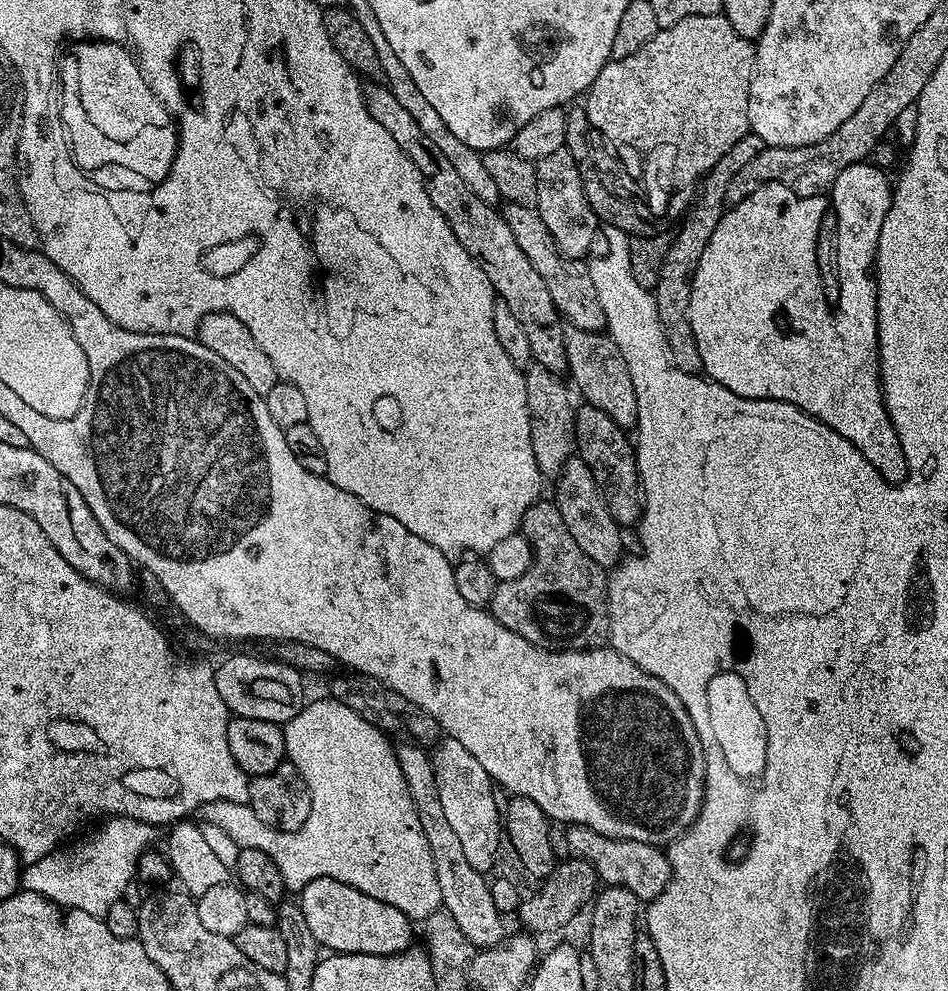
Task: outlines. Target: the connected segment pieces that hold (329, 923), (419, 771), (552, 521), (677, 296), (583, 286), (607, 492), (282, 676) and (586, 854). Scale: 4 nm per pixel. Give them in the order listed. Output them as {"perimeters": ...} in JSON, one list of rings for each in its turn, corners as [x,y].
{"perimeters":[[[[316,878],[308,882],[298,894],[298,903],[316,943],[327,951],[391,956],[413,943],[414,926],[408,916],[337,879]]],[[[397,743],[396,757],[398,766],[402,766],[402,778],[406,778],[406,790],[410,790],[410,798],[418,810],[418,822],[422,822],[422,834],[426,834],[426,842],[430,846],[430,858],[434,858],[438,887],[442,890],[444,899],[442,906],[450,912],[455,930],[460,931],[473,944],[473,949],[492,948],[505,939],[505,917],[494,906],[489,877],[470,866],[460,840],[446,819],[442,798],[438,794],[438,782],[434,782],[431,755],[419,743],[411,743]]],[[[551,499],[528,505],[522,528],[532,543],[532,565],[522,578],[499,581],[492,595],[492,617],[526,642],[549,650],[603,648],[609,643],[609,573],[566,530],[562,514]]],[[[754,135],[743,136],[714,162],[714,166],[706,173],[699,185],[698,195],[691,201],[691,208],[684,220],[680,220],[675,229],[676,237],[671,237],[666,258],[662,258],[662,274],[658,274],[658,282],[654,289],[658,318],[662,322],[662,330],[666,334],[666,346],[672,364],[678,370],[686,370],[693,374],[703,373],[702,354],[698,354],[698,342],[694,342],[694,330],[690,330],[690,290],[694,282],[694,274],[698,270],[698,258],[702,258],[702,250],[706,250],[706,242],[710,242],[710,234],[714,234],[714,226],[723,218],[726,211],[724,195],[734,179],[734,174],[746,166],[746,162],[758,158],[758,154],[766,146],[762,138]]],[[[505,203],[503,207],[502,215],[510,226],[510,234],[514,234],[514,242],[518,242],[522,254],[530,258],[542,282],[546,282],[546,290],[550,290],[550,298],[554,298],[554,306],[559,310],[561,317],[578,330],[604,332],[606,313],[602,310],[602,302],[598,302],[598,290],[594,290],[588,264],[584,260],[575,260],[560,253],[550,230],[546,230],[546,222],[542,222],[535,207],[527,208],[509,203]]],[[[581,403],[574,418],[576,431],[575,455],[590,466],[594,482],[604,495],[606,506],[616,523],[621,526],[639,525],[640,513],[644,510],[644,494],[640,491],[640,475],[636,465],[636,449],[629,433],[605,414],[598,406]]],[[[232,656],[229,660],[224,660],[215,669],[216,685],[218,694],[222,694],[222,702],[226,702],[229,713],[232,716],[241,716],[242,718],[262,718],[262,722],[274,722],[281,726],[288,723],[294,714],[301,712],[306,703],[304,697],[305,677],[297,670],[291,668],[288,664],[283,664],[280,660],[269,658],[263,660],[260,656]]],[[[573,824],[567,829],[566,842],[569,853],[575,859],[590,862],[590,866],[594,866],[597,877],[605,885],[630,890],[630,894],[634,894],[641,902],[651,902],[654,898],[658,898],[658,894],[664,892],[665,886],[672,877],[667,851],[661,850],[655,844],[606,838],[590,830],[590,826],[581,824]]]]}

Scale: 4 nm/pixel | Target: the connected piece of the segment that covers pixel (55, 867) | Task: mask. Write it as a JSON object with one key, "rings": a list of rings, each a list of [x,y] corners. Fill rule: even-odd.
{"rings":[[[113,816],[103,823],[88,841],[80,840],[77,844],[61,846],[43,856],[38,863],[27,865],[22,872],[23,891],[103,918],[106,910],[110,910],[110,906],[123,897],[126,886],[133,883],[140,855],[153,847],[154,832],[153,825],[143,824],[141,820],[129,816]]]}

